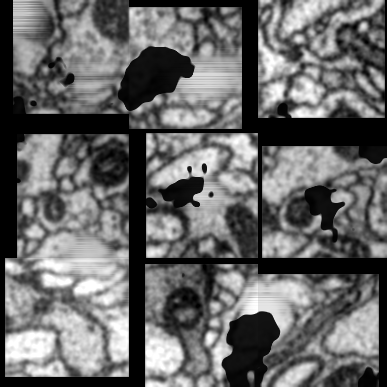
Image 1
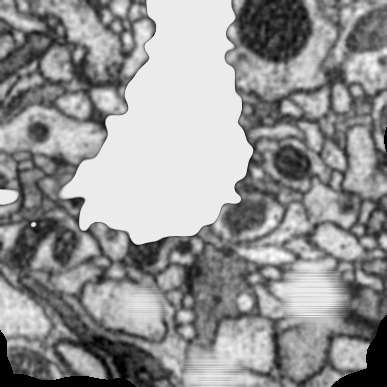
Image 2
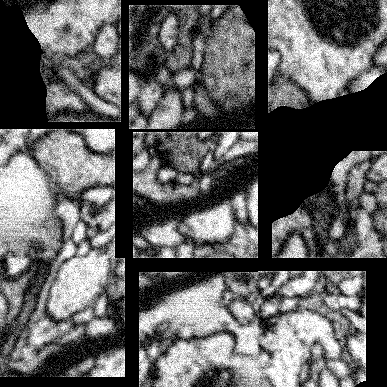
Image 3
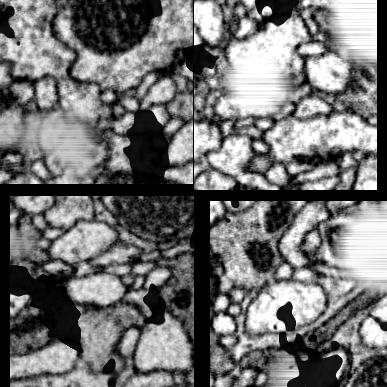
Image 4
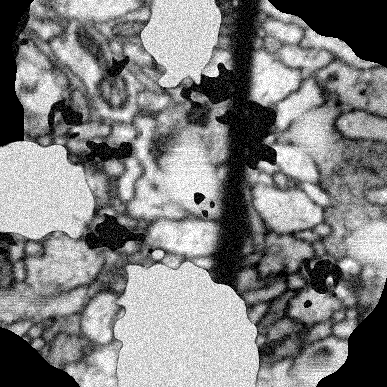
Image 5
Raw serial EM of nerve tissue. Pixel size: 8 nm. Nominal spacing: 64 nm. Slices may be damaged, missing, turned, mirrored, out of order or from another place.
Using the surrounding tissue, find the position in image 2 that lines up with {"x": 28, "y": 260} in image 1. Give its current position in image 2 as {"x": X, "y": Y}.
{"x": 363, "y": 270}

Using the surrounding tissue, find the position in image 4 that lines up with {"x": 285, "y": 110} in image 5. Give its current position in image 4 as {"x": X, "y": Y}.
{"x": 135, "y": 329}

